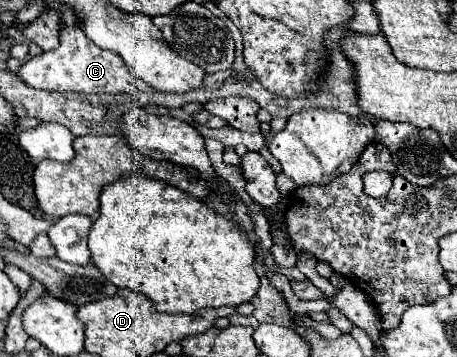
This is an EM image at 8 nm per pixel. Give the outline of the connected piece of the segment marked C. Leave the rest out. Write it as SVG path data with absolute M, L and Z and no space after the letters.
M63 28L59 36L59 46L55 50L43 52L27 60L19 76L33 88L39 90L61 90L61 92L85 92L85 94L117 94L117 92L153 92L153 88L143 86L141 80L125 66L125 60L111 50L101 50L95 46L81 28Z

